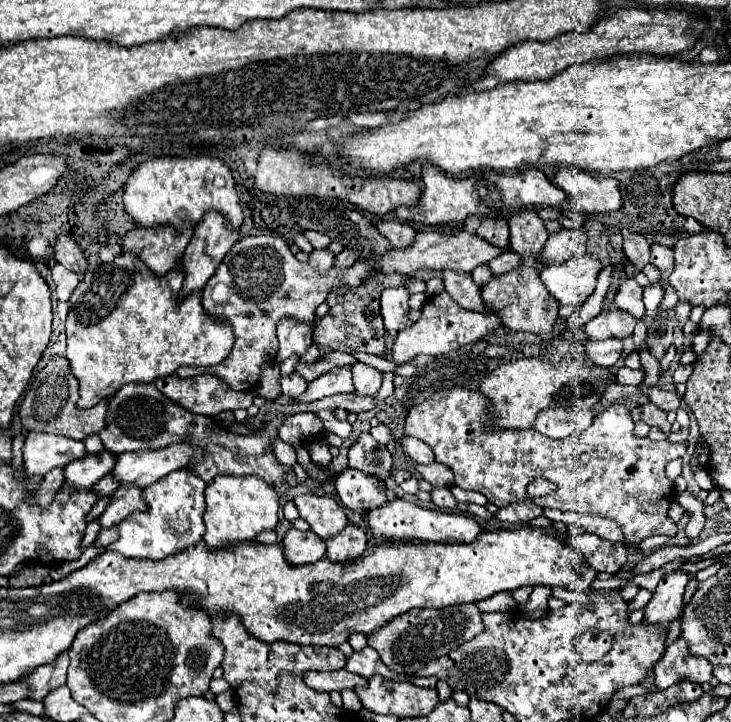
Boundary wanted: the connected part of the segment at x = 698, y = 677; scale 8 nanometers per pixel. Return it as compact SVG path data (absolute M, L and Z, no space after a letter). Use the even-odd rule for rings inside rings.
M680 638L670 644L662 656L662 660L654 668L656 686L660 690L670 688L678 682L694 682L708 684L712 680L712 666L704 658L696 658L688 654L688 644Z

